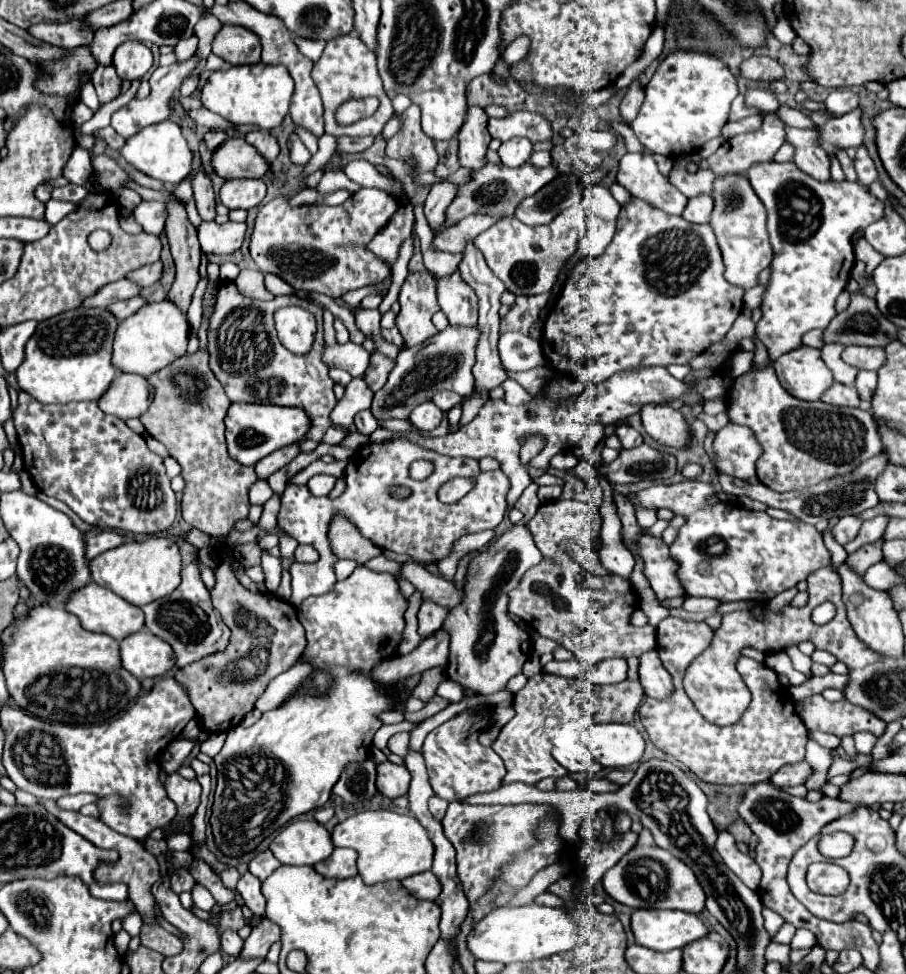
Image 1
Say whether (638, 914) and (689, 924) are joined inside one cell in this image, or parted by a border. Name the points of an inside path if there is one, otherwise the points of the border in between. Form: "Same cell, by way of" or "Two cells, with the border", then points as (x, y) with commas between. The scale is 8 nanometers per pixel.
Same cell, by way of (682, 928)

